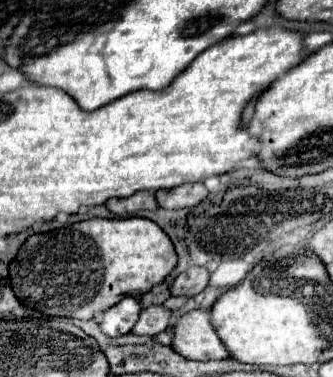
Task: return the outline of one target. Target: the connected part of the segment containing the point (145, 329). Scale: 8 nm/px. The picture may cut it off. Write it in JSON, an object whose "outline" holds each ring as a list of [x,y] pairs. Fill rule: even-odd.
{"outline":[[[164,306],[144,308],[132,332],[140,334],[140,336],[156,336],[158,332],[168,328],[170,316],[172,316],[172,312],[168,308],[164,308]]]}

